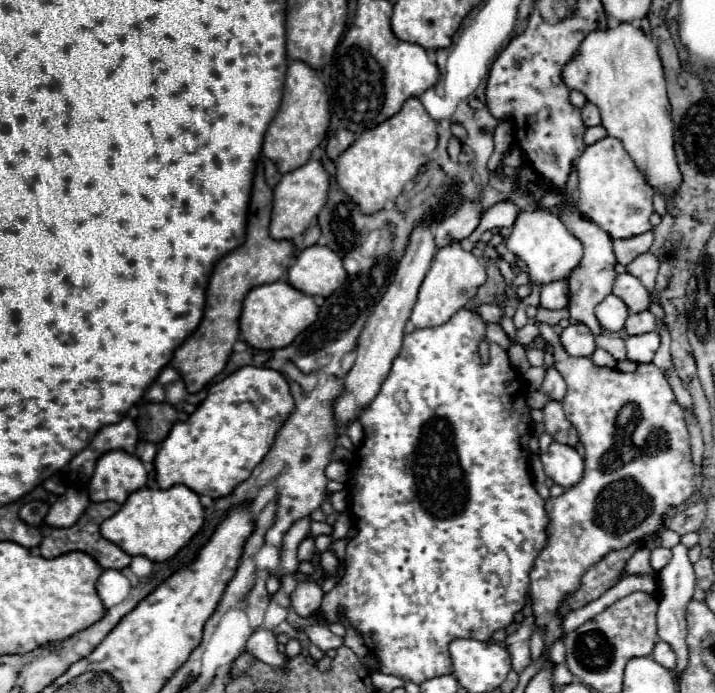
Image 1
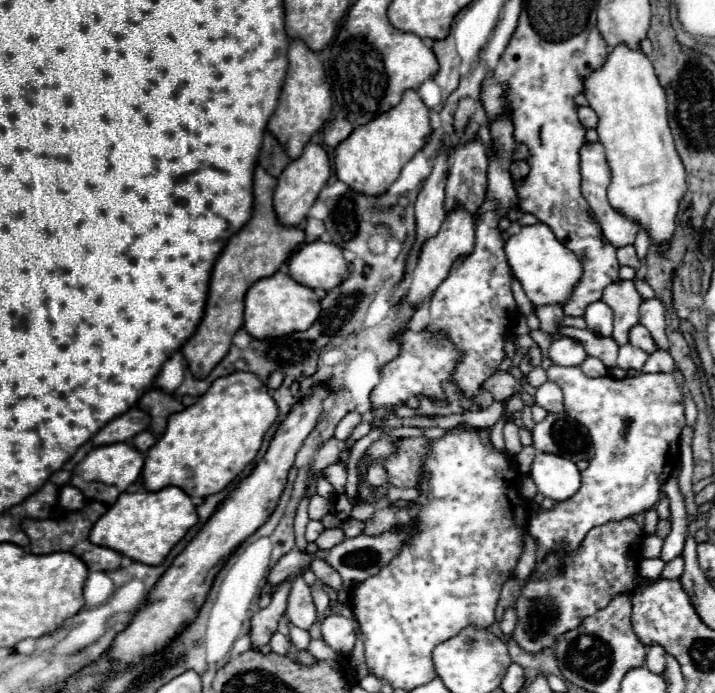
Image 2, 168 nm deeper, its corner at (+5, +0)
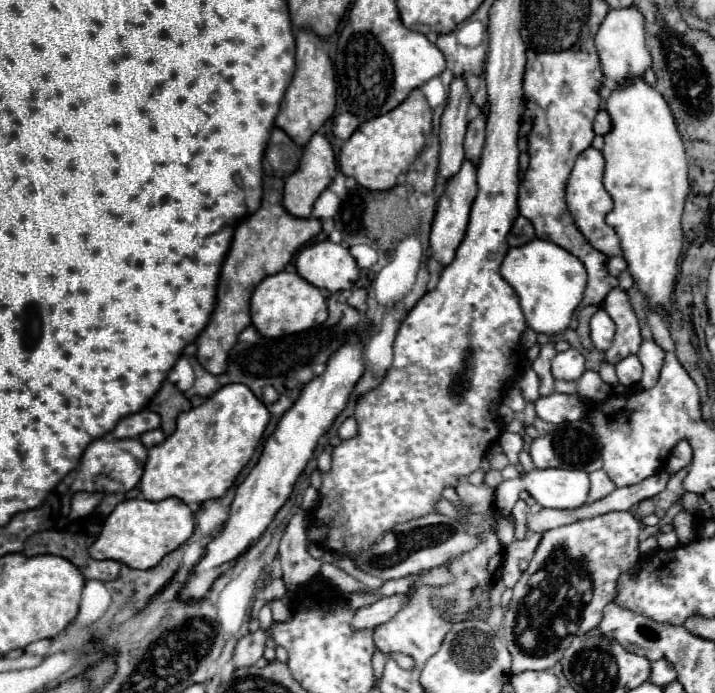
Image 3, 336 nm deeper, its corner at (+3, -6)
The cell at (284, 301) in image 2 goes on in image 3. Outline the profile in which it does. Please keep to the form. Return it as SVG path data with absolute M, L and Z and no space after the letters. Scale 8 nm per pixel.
M282 270L278 274L266 276L254 288L252 302L250 302L250 316L252 316L252 326L262 336L280 338L280 336L304 332L308 328L322 324L328 318L328 310L326 310L326 300L316 286L300 278L296 272Z

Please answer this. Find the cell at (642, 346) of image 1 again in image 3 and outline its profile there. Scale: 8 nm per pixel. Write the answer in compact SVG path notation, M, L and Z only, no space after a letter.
M626 356L616 364L616 374L622 386L632 386L642 378L642 364L636 356Z

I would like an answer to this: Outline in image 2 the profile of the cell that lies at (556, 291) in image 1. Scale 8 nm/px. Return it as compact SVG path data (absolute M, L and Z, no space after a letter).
M542 306L542 308L536 308L536 316L540 318L540 330L544 334L548 334L552 340L556 340L558 336L558 330L560 330L560 322L564 318L564 312L562 312L562 306Z

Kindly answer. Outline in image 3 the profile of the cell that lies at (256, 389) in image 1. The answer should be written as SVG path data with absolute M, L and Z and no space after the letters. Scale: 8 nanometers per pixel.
M226 384L204 404L182 412L176 430L162 444L148 450L140 492L146 500L164 500L170 496L182 502L202 504L222 498L234 484L240 470L250 462L254 450L270 422L268 408L244 384Z

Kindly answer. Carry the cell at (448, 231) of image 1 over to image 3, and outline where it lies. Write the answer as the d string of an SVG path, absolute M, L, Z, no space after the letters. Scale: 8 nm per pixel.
M480 112L468 124L468 132L466 132L466 138L464 138L466 160L472 162L474 166L480 162L480 156L482 156L482 148L484 148L484 126L486 126L486 116Z

